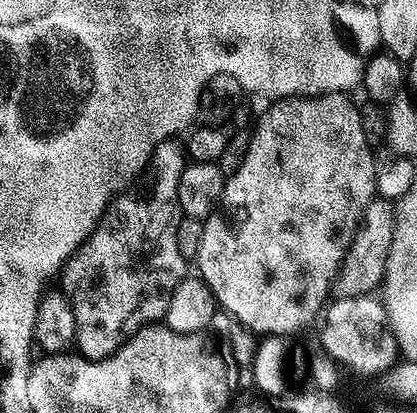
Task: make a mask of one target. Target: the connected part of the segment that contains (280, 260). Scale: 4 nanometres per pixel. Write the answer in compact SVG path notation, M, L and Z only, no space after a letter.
M328 92L322 96L300 96L298 98L279 98L275 104L259 120L259 125L254 125L249 150L237 166L232 176L226 177L223 185L223 198L221 207L212 212L203 221L203 233L201 234L201 250L197 257L198 275L209 286L209 290L215 295L215 303L220 309L228 312L229 317L234 318L254 334L262 334L264 337L284 336L288 337L289 332L299 332L315 315L324 311L328 303L329 293L333 288L333 281L339 273L339 264L345 258L347 247L359 224L361 214L365 206L369 206L371 200L376 199L375 176L377 161L373 153L372 145L368 144L363 129L363 118L360 109L355 108L350 95L342 92Z

